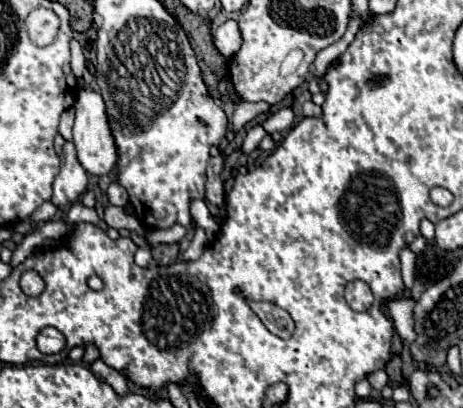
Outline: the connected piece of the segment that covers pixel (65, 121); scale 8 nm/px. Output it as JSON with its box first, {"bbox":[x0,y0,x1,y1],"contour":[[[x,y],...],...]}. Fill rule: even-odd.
{"bbox":[59,109,75,141],"contour":[[[67,109],[67,111],[61,115],[59,135],[61,135],[65,141],[71,141],[71,125],[73,125],[73,117],[75,117],[75,111],[73,111],[73,109]]]}

